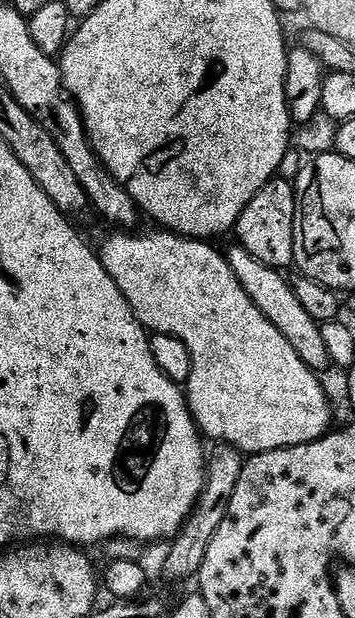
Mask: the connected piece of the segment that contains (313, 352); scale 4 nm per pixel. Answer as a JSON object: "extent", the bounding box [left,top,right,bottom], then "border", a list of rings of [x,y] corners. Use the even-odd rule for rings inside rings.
{"extent":[224,243,331,371],"border":[[[233,243],[230,249],[226,248],[224,254],[243,291],[247,291],[251,303],[255,303],[255,307],[259,307],[259,311],[276,327],[279,335],[283,335],[283,339],[287,339],[287,343],[295,347],[299,359],[303,359],[303,363],[307,363],[307,367],[314,371],[330,368],[331,362],[327,355],[327,346],[323,343],[321,325],[300,303],[294,282],[285,278],[286,274],[282,270],[267,267],[267,263],[259,263],[259,259],[255,259],[255,255],[251,255],[251,251],[247,251],[239,243]]]}

